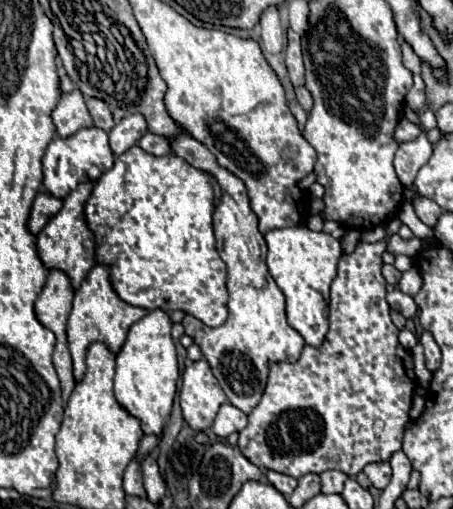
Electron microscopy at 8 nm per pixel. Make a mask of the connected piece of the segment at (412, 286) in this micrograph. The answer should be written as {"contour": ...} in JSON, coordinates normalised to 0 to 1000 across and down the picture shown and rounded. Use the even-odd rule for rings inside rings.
{"contour":[[[918,527],[896,530],[896,534],[887,538],[883,554],[879,554],[879,566],[883,566],[892,578],[901,578],[901,582],[918,582],[923,570],[927,570],[927,562],[932,562],[932,546],[927,546],[927,538],[923,538]]]}

